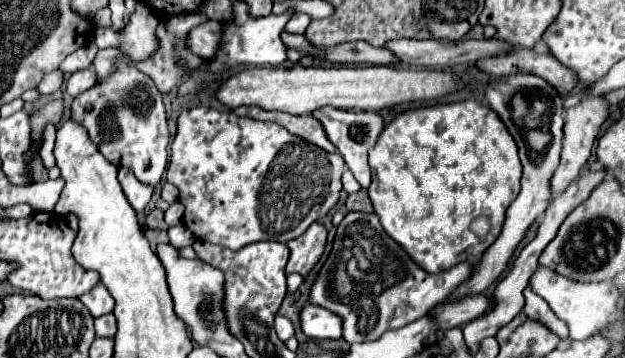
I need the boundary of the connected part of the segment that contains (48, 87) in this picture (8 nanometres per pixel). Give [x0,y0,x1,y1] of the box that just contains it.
[36,70,62,94]

